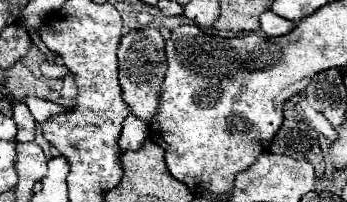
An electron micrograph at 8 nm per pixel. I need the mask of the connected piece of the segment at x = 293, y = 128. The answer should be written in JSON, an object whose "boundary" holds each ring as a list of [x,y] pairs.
{"boundary":[[[294,102],[284,104],[284,124],[276,132],[276,140],[270,144],[270,152],[288,154],[298,160],[300,150],[322,150],[320,134],[310,128],[296,110]]]}

